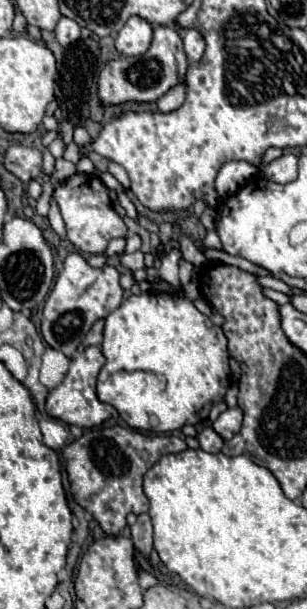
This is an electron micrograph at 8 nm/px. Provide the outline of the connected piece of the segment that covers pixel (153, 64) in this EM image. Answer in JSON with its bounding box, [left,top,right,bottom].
[99,25,187,105]

